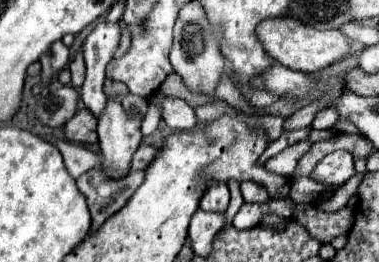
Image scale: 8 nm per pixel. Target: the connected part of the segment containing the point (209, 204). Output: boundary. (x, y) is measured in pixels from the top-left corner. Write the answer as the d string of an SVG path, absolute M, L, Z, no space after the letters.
M211 183L201 199L201 209L207 213L225 213L229 205L229 189L223 183Z

